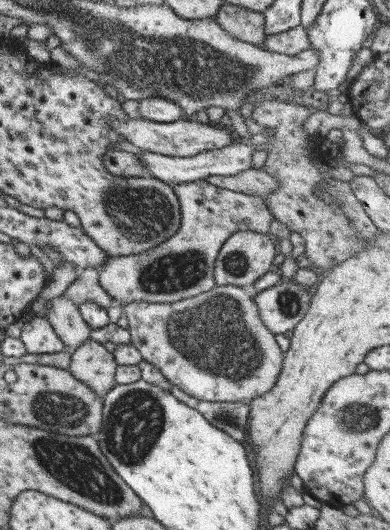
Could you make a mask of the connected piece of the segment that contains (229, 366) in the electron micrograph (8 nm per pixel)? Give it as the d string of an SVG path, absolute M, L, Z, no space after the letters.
M215 285L207 292L176 302L120 304L120 316L125 316L128 321L130 344L135 346L144 361L157 367L172 386L193 398L207 402L247 403L273 387L283 362L283 352L275 342L275 334L267 330L258 318L258 311L252 301L253 296L249 296L239 286Z

